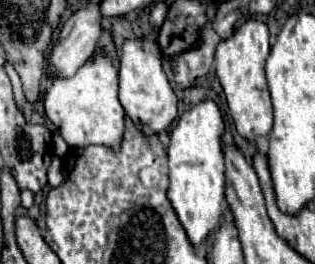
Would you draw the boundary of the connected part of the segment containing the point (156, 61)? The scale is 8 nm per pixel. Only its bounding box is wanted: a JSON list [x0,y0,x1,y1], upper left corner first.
[119,28,177,134]

